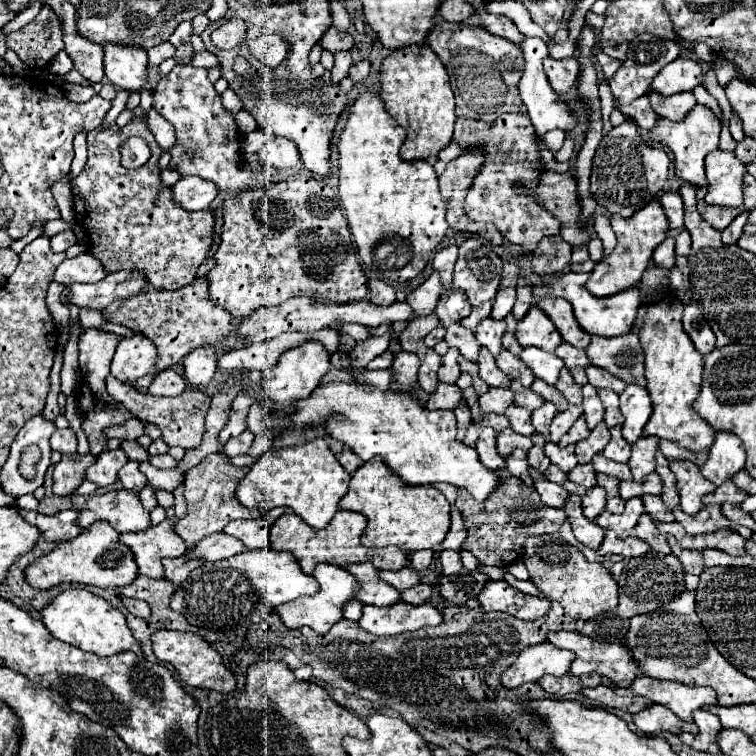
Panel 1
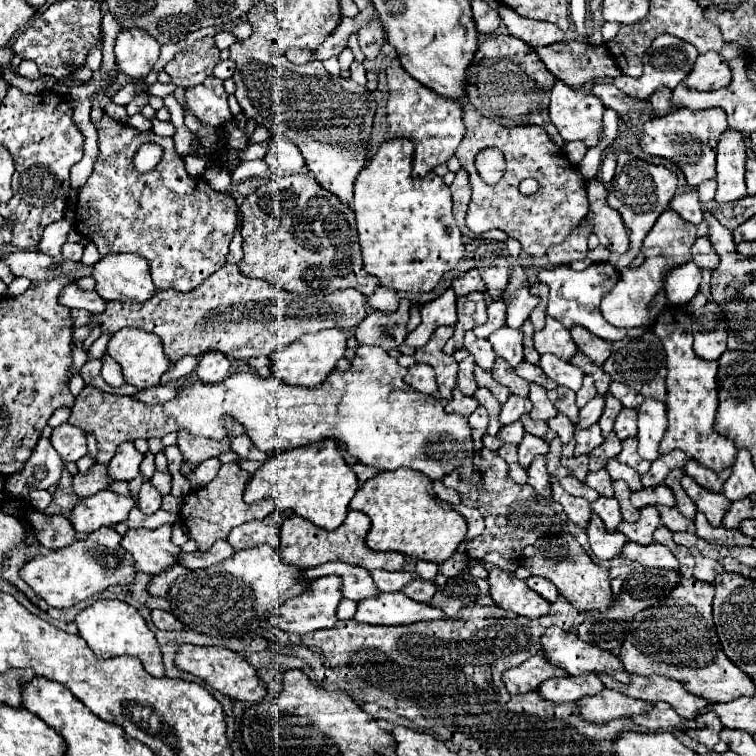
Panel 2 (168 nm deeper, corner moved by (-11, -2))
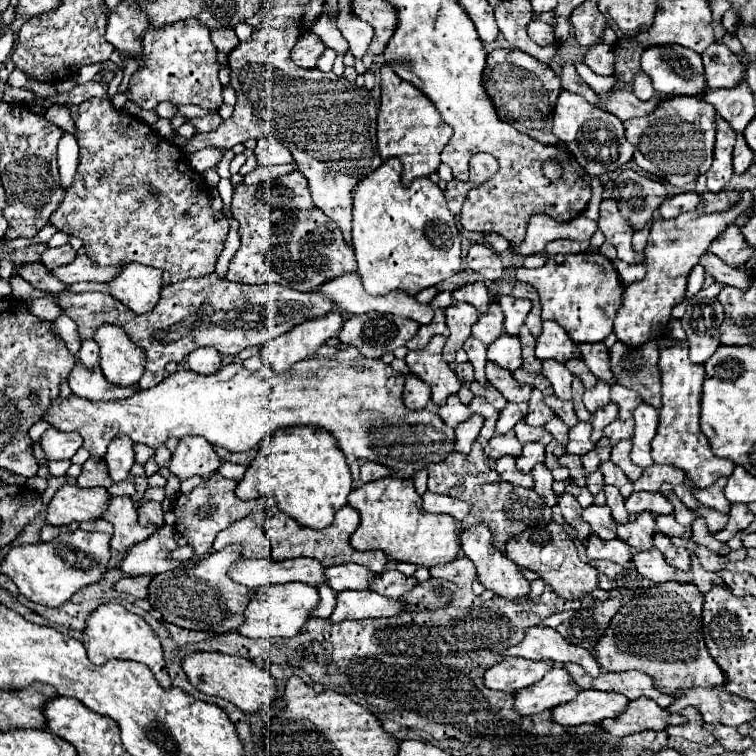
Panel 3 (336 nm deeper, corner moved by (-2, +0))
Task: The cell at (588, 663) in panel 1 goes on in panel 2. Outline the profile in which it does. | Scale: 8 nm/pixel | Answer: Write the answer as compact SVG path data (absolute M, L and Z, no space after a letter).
M549 627L541 637L541 651L551 665L565 669L569 675L581 675L583 671L601 671L619 683L627 683L631 675L623 669L619 657L611 651L603 651L595 645L581 641L573 631Z

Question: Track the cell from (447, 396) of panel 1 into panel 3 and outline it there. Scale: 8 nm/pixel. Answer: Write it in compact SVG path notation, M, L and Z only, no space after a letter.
M450 395L450 397L448 397L448 401L446 401L446 405L442 405L442 407L440 407L438 415L444 419L444 423L446 423L446 425L456 427L458 423L466 421L466 419L472 415L472 411L470 411L470 407L468 407L468 405L464 405L456 395Z

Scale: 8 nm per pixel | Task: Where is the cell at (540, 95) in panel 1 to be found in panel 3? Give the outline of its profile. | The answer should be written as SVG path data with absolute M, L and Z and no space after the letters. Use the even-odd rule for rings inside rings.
M566 89L560 91L554 107L552 133L568 145L570 153L576 157L580 167L584 167L586 173L594 177L606 175L622 167L632 157L632 151L634 151L634 147L626 141L624 125L620 119L616 119L616 115L610 115L608 111L596 105L590 105L582 95L570 93ZM616 131L618 131L618 139L616 139Z

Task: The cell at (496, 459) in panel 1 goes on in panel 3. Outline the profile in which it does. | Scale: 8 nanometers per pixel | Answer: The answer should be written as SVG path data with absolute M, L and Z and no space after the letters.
M504 455L496 461L496 471L500 473L500 477L504 481L508 481L512 485L520 485L520 487L532 487L534 485L532 475L518 471L514 465L514 457L510 457L510 455Z

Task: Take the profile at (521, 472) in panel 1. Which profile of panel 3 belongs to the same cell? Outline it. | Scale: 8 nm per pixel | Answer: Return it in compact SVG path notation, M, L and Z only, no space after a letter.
M544 463L534 465L532 477L534 477L534 491L544 499L546 505L554 507L554 505L556 505L556 495L554 495L554 491L552 491L554 479L552 479L550 471L546 469L546 465L544 465Z

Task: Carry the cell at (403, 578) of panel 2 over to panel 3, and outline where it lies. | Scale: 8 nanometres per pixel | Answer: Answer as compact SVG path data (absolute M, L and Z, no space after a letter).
M346 563L346 565L336 565L326 569L328 585L334 591L346 591L346 589L356 589L356 591L366 591L370 589L372 579L376 579L376 573L372 573L366 567L360 567L356 563Z

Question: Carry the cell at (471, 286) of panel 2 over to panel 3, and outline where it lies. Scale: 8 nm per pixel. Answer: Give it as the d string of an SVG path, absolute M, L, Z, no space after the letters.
M476 281L476 283L468 283L460 289L454 289L452 291L452 297L456 301L466 301L466 303L472 303L478 313L486 313L488 309L488 303L490 303L490 297L488 297L488 289L482 281Z

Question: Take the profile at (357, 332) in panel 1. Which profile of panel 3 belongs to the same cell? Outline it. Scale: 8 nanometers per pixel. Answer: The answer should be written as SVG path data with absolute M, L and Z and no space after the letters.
M362 313L352 315L338 333L338 339L346 345L354 345L362 355L382 357L386 351L394 351L406 345L418 331L418 323L406 317L382 315L382 313Z

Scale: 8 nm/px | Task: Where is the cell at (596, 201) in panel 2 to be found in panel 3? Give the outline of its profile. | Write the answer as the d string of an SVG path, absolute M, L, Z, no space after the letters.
M604 199L600 203L600 219L598 227L604 233L606 241L612 243L618 251L618 259L626 263L642 263L644 255L632 251L632 227L618 215L618 207L614 199Z

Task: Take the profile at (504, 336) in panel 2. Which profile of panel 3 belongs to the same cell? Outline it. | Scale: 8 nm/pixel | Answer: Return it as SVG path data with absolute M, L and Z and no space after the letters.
M500 335L494 343L488 345L488 359L514 371L522 365L522 349L520 339L514 335Z

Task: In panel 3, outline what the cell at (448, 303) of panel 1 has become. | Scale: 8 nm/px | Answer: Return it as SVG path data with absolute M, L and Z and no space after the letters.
M454 303L446 307L446 325L450 329L450 337L446 339L442 359L446 363L454 363L456 351L462 349L462 343L470 337L470 329L478 319L478 311L470 303Z

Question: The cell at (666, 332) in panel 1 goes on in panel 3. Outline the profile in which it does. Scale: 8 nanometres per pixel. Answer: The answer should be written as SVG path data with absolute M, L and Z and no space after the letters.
M660 335L660 375L662 375L662 407L660 425L652 439L652 459L656 463L670 463L680 467L696 487L710 487L718 477L728 477L734 471L730 459L716 457L710 449L706 435L700 431L700 399L704 385L704 365L694 365L688 359L688 341L676 341L668 335Z

